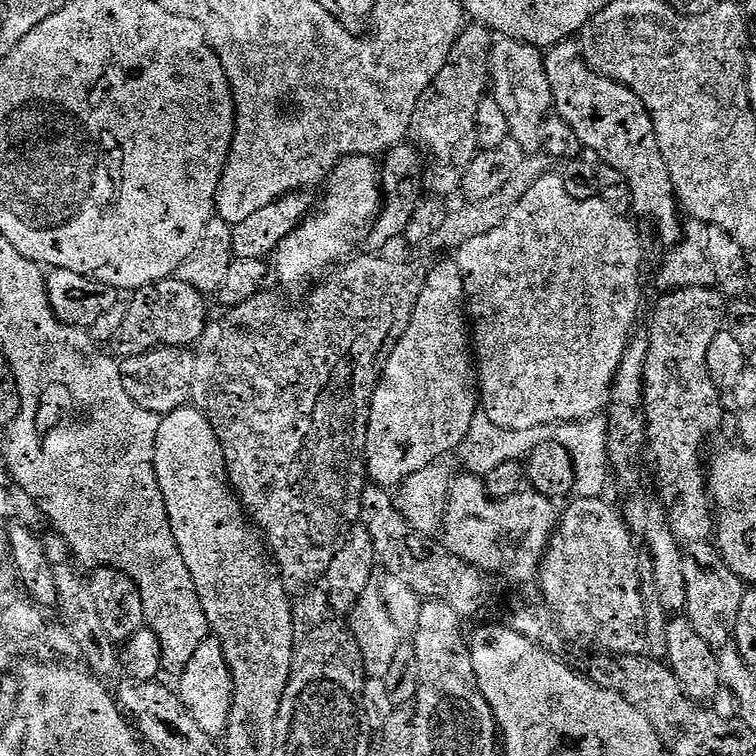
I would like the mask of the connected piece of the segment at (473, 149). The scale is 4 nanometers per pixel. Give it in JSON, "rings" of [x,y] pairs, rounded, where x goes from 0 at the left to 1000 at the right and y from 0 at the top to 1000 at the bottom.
{"rings":[[[628,29],[620,30],[610,42],[603,60],[595,66],[590,87],[574,103],[574,108],[558,124],[545,157],[542,180],[571,205],[566,222],[570,254],[589,262],[612,245],[616,220],[632,202],[630,188],[630,152],[632,135],[647,120],[647,79],[653,60],[651,38]]]}

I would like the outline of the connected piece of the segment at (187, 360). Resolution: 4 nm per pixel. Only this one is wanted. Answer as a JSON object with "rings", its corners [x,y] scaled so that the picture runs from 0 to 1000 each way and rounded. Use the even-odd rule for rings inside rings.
{"rings":[[[213,458],[201,460],[197,466],[188,466],[181,471],[167,471],[157,478],[159,493],[161,495],[161,511],[167,511],[167,521],[183,532],[185,540],[196,545],[204,545],[216,553],[224,545],[245,538],[254,522],[254,501],[257,500],[258,470],[243,458]]]}

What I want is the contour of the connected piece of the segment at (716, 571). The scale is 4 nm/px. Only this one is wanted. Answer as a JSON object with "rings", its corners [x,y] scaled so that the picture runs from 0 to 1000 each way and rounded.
{"rings":[[[915,717],[909,721],[905,743],[907,759],[907,816],[925,843],[942,858],[951,860],[974,840],[976,806],[987,782],[984,769],[966,754],[951,725],[942,717]]]}

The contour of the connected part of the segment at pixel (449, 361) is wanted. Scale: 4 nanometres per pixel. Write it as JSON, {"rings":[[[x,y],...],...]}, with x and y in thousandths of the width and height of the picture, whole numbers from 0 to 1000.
{"rings":[[[587,341],[583,349],[573,352],[561,365],[558,389],[553,389],[553,399],[548,405],[548,415],[542,421],[542,431],[537,442],[521,458],[521,463],[511,472],[503,495],[503,507],[497,509],[497,520],[489,537],[489,558],[487,560],[487,573],[484,574],[484,590],[479,599],[480,607],[487,607],[487,630],[493,642],[509,648],[522,647],[534,635],[542,632],[549,623],[558,622],[566,612],[591,604],[591,598],[602,599],[608,587],[622,574],[623,561],[627,558],[628,548],[632,544],[632,493],[627,485],[627,456],[620,448],[622,425],[616,417],[616,403],[614,401],[614,374],[611,373],[611,357],[606,357],[602,343]]]}

